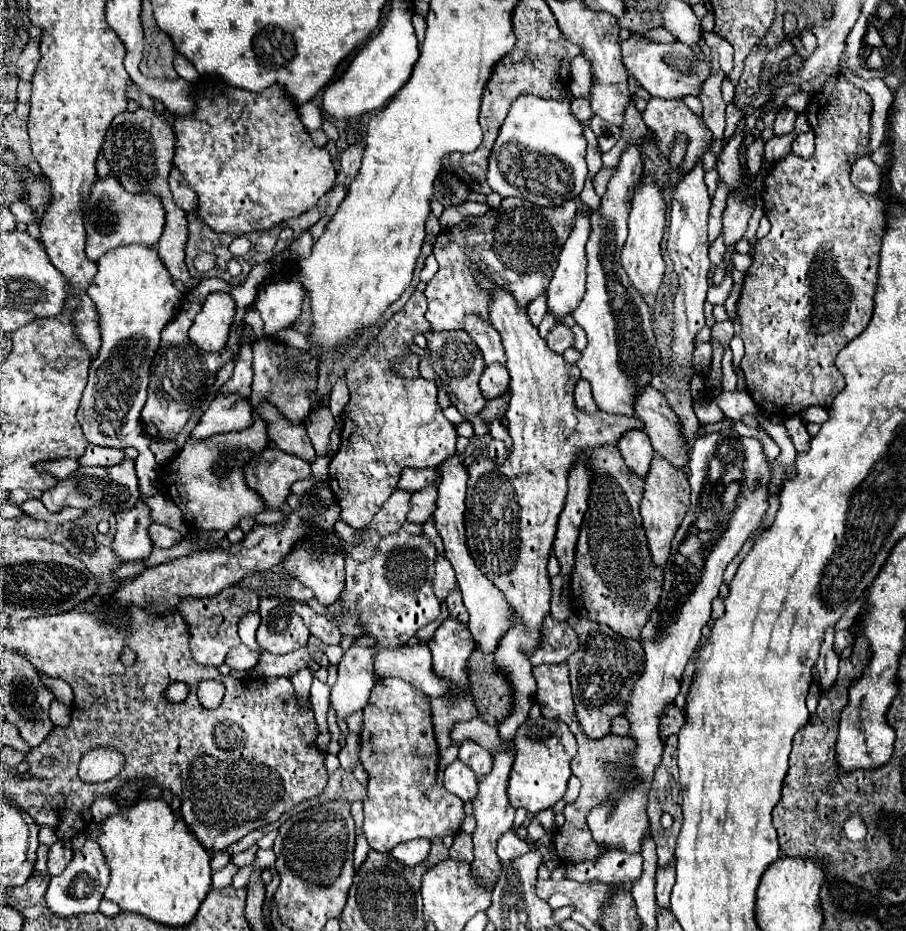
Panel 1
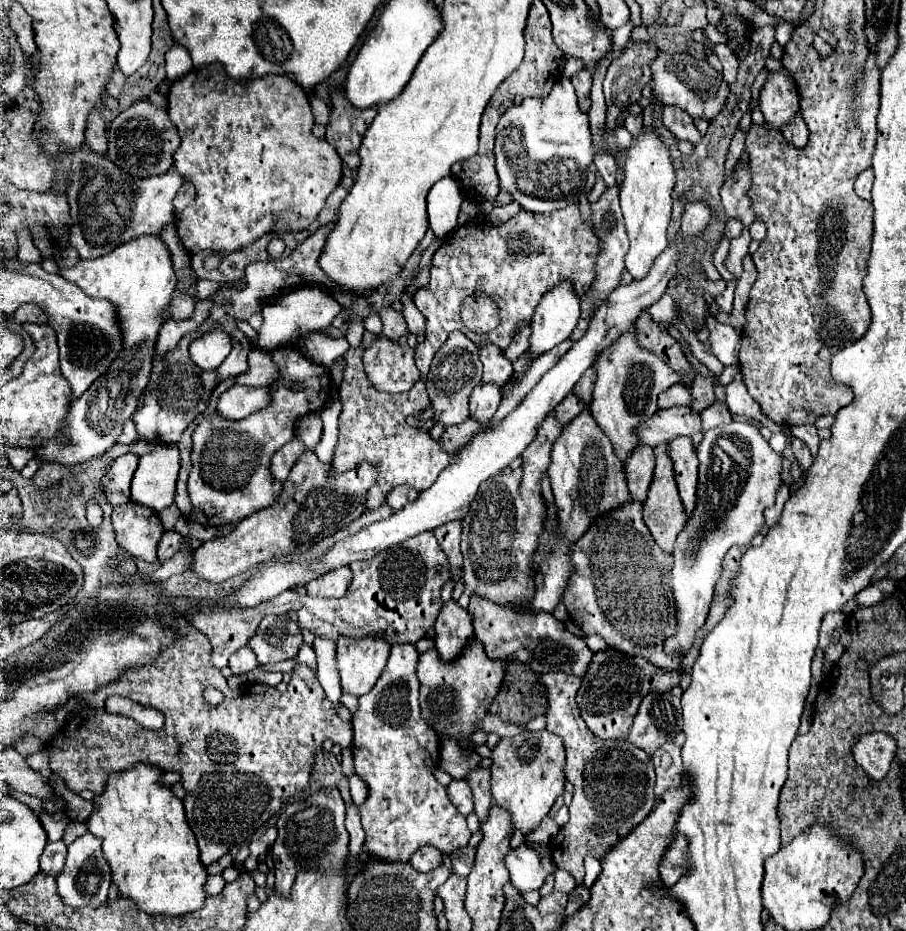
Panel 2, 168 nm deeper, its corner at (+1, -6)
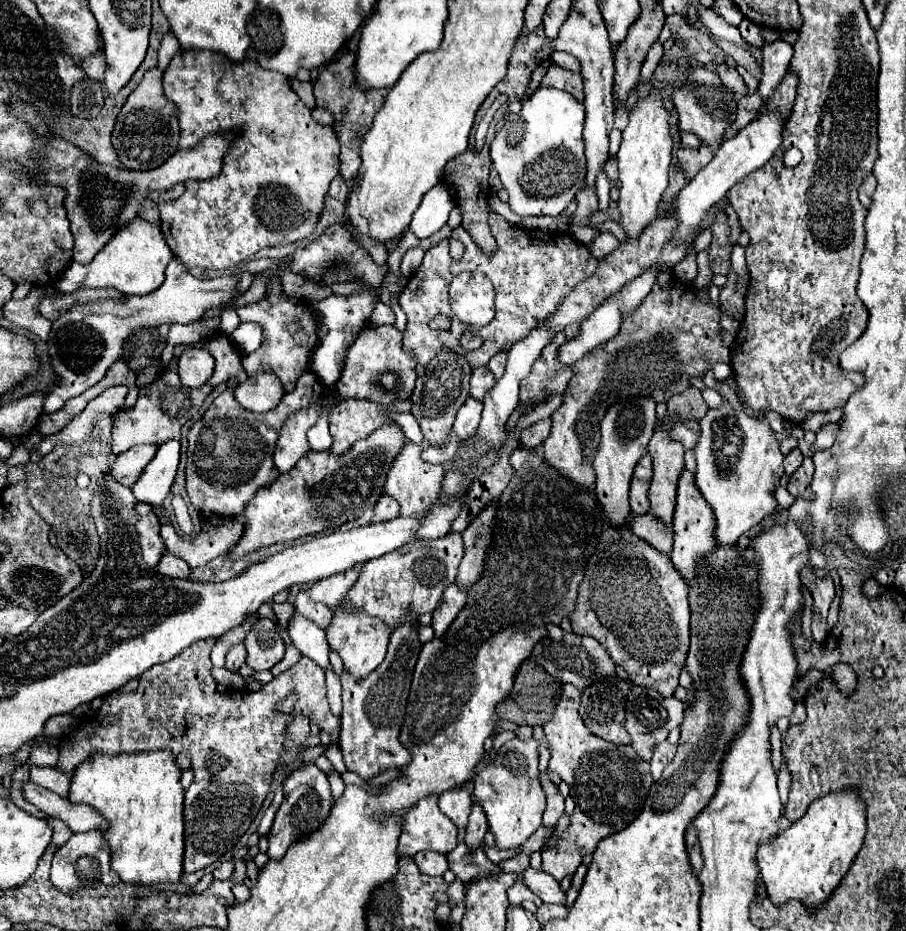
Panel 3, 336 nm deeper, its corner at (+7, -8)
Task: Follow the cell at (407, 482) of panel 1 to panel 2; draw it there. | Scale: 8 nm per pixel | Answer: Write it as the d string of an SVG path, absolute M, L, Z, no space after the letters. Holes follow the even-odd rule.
M396 487L394 491L388 493L386 505L392 509L402 509L406 503L414 501L416 497L418 497L418 493L414 493L410 487Z

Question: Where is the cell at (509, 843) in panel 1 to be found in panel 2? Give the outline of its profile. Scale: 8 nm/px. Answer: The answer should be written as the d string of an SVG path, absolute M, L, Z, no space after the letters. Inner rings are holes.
M520 845L506 855L506 867L510 871L510 883L522 893L540 889L548 877L540 865L538 853L526 845Z

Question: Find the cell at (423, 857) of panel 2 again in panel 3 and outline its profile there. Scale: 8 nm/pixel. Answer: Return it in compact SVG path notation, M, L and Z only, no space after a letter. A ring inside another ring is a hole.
M420 851L412 859L414 859L416 867L420 869L420 873L424 873L424 875L442 875L448 869L446 855L436 853L436 851Z

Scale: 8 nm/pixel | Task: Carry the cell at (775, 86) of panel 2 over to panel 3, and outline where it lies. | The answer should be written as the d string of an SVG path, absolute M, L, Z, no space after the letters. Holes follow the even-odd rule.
M778 39L774 43L766 43L762 47L762 55L764 61L762 61L762 77L760 77L758 93L762 101L768 101L786 75L788 61L792 59L792 45Z

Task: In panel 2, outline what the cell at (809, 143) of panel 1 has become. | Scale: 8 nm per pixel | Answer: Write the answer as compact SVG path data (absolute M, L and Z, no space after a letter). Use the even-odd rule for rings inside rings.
M800 113L794 119L790 119L790 123L786 123L782 127L782 135L786 137L786 141L790 141L798 149L806 147L806 143L808 143L808 127L806 127Z

